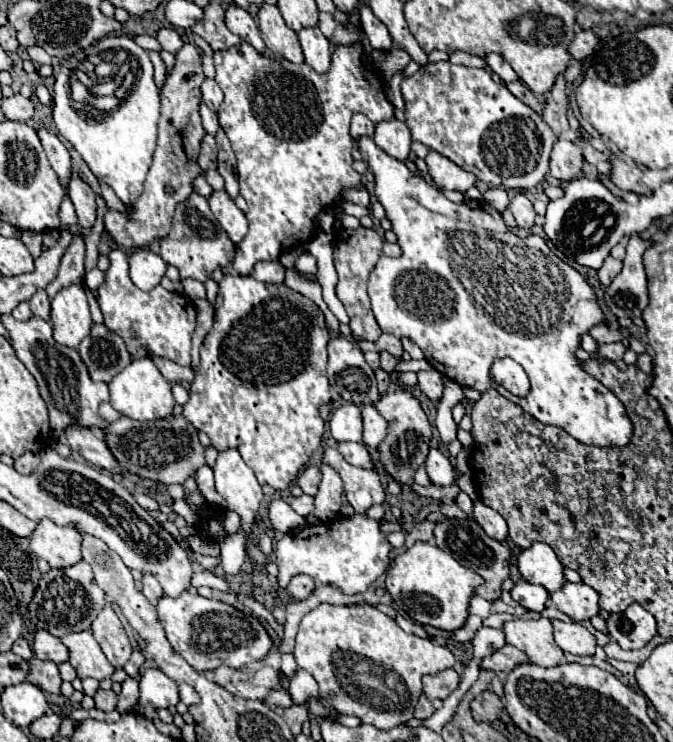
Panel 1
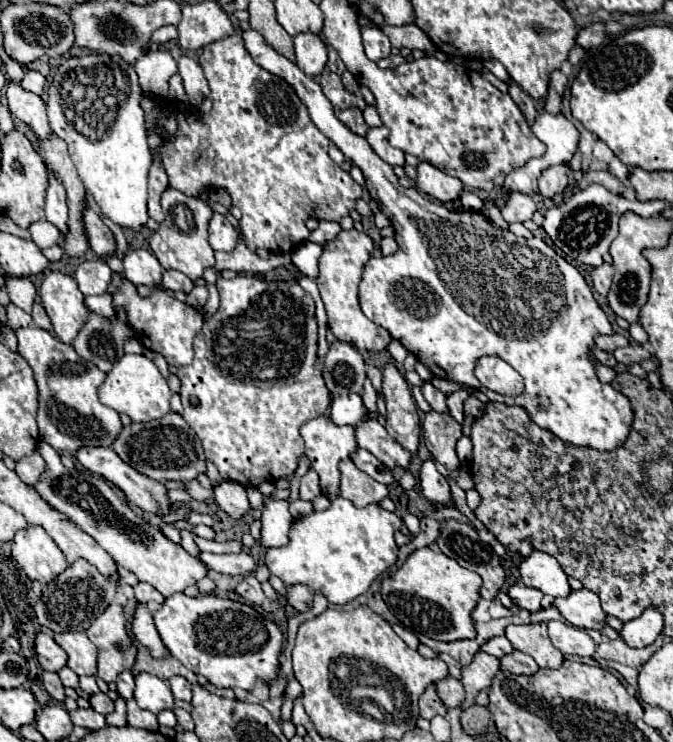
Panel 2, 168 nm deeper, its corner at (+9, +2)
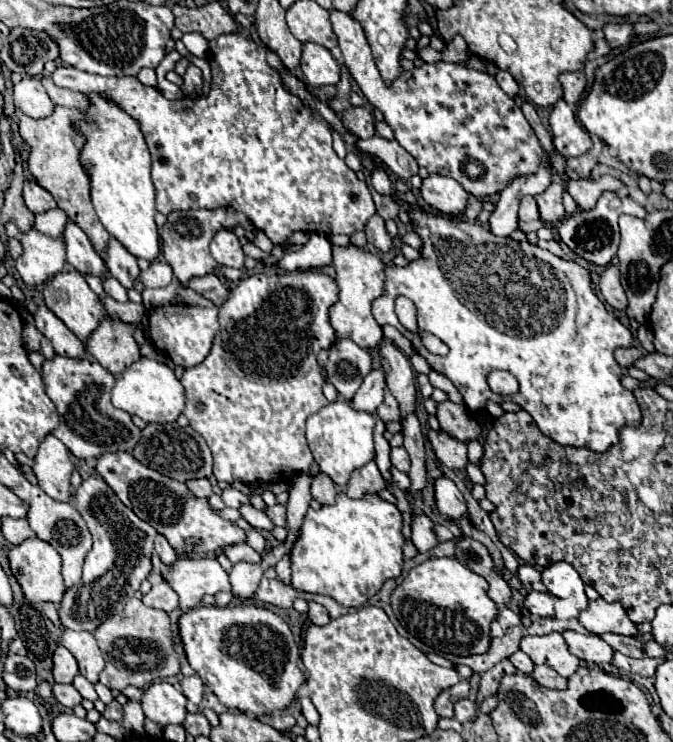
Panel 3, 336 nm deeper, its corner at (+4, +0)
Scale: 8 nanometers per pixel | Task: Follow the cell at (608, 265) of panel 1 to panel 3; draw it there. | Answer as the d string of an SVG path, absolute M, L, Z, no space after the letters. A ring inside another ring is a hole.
M608 264L606 270L600 274L600 290L604 300L616 308L616 310L624 310L626 308L626 294L622 290L620 284L620 274L618 268L614 264Z

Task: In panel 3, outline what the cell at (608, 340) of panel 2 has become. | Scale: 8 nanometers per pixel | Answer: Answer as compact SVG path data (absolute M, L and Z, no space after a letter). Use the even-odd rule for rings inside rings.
M634 346L616 348L616 350L614 350L614 358L616 358L616 362L618 362L622 368L632 366L632 362L634 362L636 358L640 358L640 356L642 356L642 352L640 352L638 348L634 348Z

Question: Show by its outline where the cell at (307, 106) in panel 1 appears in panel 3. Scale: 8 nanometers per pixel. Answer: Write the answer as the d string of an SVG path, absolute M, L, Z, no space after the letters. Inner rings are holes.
M238 32L222 34L222 36L214 38L210 42L210 54L208 54L208 62L212 66L212 82L210 82L208 96L204 96L202 100L176 100L176 102L170 102L158 92L158 88L140 84L136 76L104 78L104 76L94 76L94 74L76 70L72 66L58 66L52 72L52 80L54 80L54 84L58 84L62 88L76 90L76 92L100 92L106 98L110 98L112 102L118 102L118 106L122 106L122 110L126 110L132 118L138 118L138 122L142 126L142 134L144 134L146 144L148 144L148 150L152 154L152 180L154 180L154 186L156 186L156 210L158 212L170 214L172 210L188 210L188 208L196 210L196 208L232 206L234 210L244 212L250 218L250 222L254 224L254 228L262 230L272 240L274 246L280 246L282 242L286 242L298 230L326 234L326 236L332 236L332 234L348 234L348 236L352 236L352 232L362 230L366 226L368 218L376 212L372 196L370 196L370 190L368 190L366 182L360 182L356 178L356 174L346 166L346 162L340 160L336 156L336 152L332 150L332 132L330 132L330 128L322 126L320 120L314 114L308 114L306 106L294 94L290 94L290 90L286 90L286 86L282 84L278 72L272 66L268 66L264 54L266 54L266 50L262 46L258 46L252 38L246 38L246 36L238 34Z

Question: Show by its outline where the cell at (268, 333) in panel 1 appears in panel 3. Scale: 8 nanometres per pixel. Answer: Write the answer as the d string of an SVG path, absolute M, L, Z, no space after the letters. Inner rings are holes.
M318 270L286 274L286 286L272 282L268 274L250 274L230 288L226 302L218 308L220 330L216 332L210 354L182 374L182 386L186 390L186 408L182 414L210 446L214 476L220 482L288 482L312 466L314 458L306 444L304 422L328 404L322 394L324 382L316 356L336 340L328 320L328 308L336 300L338 288L334 280ZM198 400L204 402L204 410L196 408Z

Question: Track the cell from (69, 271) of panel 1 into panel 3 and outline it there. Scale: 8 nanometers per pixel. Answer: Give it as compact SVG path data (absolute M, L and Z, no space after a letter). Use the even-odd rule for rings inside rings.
M56 106L54 112L42 120L28 118L18 110L16 114L20 118L20 136L30 146L28 170L32 178L54 196L58 208L62 208L68 214L68 218L74 218L74 222L90 238L94 250L102 254L106 250L110 234L106 232L102 222L98 222L98 214L94 214L94 206L90 202L90 182L82 170L82 164L78 162L78 154L82 150L82 136L78 134L78 130L72 128L72 120L80 118L80 112L76 108Z

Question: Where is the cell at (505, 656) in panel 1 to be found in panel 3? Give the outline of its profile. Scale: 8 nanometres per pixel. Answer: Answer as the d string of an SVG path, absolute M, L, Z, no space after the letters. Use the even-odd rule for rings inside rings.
M534 666L530 678L534 678L544 688L556 688L556 690L566 688L566 678L562 678L558 672L554 672L548 666Z

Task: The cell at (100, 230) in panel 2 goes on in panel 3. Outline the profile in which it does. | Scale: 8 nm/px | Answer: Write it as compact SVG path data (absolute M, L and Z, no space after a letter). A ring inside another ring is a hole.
M116 238L108 240L108 248L104 252L104 262L106 262L108 272L114 278L118 278L118 282L124 288L132 288L134 280L138 278L140 268L136 264L136 258Z

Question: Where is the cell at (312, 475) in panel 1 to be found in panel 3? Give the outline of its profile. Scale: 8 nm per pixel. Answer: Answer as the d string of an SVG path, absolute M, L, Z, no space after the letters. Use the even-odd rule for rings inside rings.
M316 474L312 478L312 486L310 486L310 492L312 492L312 498L316 502L320 502L322 506L326 504L332 504L334 502L334 496L336 496L336 486L334 482L330 482L330 478L326 474Z

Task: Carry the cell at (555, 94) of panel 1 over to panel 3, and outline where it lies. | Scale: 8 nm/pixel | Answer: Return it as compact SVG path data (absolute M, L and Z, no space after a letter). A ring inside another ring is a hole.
M578 70L578 72L568 72L568 74L562 74L560 76L560 84L562 84L562 90L564 90L564 100L574 106L582 92L584 92L584 86L586 86L586 78L584 78L584 72Z

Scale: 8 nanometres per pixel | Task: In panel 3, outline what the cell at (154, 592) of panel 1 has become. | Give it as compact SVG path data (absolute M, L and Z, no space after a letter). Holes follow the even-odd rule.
M152 573L147 579L152 585L152 590L142 596L142 602L150 608L158 608L158 610L164 610L164 612L176 610L178 608L178 594L166 584L166 581L162 580L158 574Z

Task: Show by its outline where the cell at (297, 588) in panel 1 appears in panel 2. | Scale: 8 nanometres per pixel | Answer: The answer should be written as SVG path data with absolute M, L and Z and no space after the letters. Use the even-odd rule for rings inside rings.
M295 584L295 586L289 586L287 590L289 590L287 602L289 602L297 612L307 612L307 610L311 610L311 606L313 606L313 592L311 592L307 586Z

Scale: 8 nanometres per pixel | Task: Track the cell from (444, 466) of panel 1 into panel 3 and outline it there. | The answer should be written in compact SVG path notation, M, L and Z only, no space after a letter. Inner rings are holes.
M440 476L434 480L434 498L436 498L436 506L438 506L440 514L448 516L450 520L466 516L464 496L450 478Z

